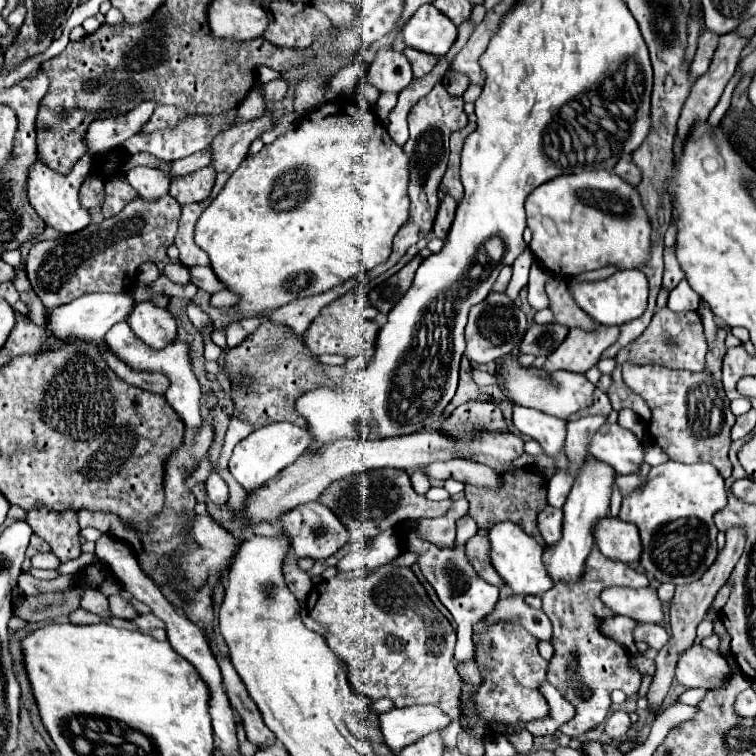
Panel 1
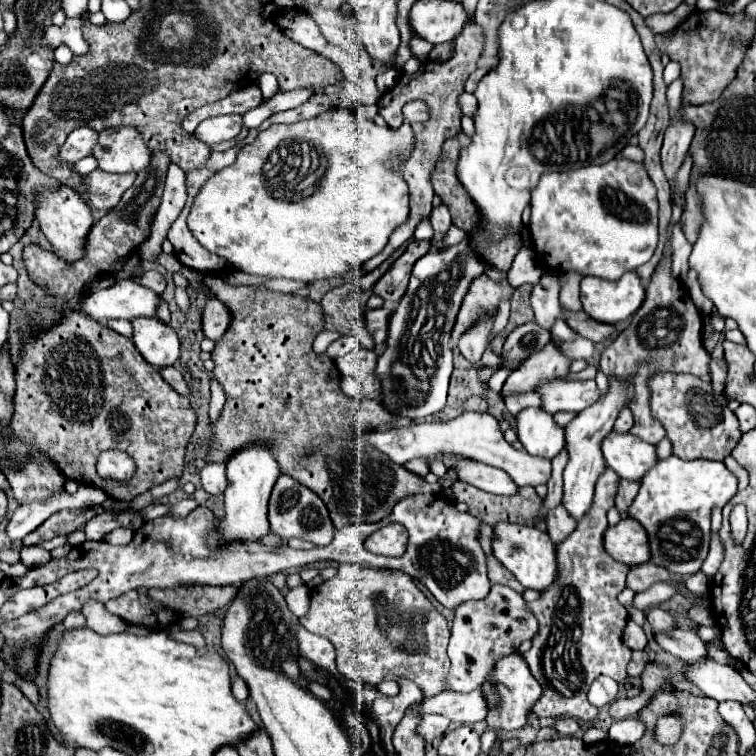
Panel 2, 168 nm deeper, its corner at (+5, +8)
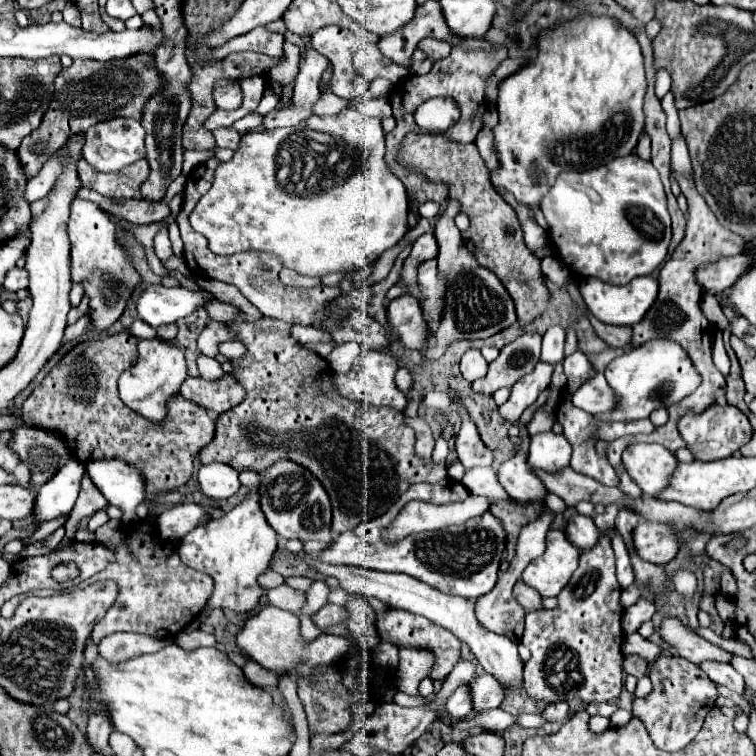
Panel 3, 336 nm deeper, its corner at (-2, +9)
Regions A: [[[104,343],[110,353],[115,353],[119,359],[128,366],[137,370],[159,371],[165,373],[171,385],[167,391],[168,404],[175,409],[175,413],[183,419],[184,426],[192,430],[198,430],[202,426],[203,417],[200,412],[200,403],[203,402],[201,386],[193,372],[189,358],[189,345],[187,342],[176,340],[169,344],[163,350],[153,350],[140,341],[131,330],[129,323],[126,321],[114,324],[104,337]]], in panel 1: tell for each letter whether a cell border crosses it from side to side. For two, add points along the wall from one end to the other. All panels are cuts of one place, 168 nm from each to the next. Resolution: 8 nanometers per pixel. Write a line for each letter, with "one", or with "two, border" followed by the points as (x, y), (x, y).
A: one

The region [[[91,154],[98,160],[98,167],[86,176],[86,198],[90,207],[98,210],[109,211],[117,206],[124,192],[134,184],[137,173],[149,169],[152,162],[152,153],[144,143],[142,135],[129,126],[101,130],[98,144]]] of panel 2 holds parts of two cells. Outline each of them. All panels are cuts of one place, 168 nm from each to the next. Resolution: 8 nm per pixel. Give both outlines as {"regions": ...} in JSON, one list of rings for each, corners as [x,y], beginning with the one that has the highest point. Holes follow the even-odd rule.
{"regions":[[[[129,126],[101,130],[98,144],[91,154],[98,160],[97,168],[118,174],[142,173],[142,170],[149,169],[152,162],[152,153],[144,143],[142,135]]],[[[96,168],[86,176],[90,207],[111,210],[120,202],[124,192],[134,184],[137,173],[118,174]]]]}

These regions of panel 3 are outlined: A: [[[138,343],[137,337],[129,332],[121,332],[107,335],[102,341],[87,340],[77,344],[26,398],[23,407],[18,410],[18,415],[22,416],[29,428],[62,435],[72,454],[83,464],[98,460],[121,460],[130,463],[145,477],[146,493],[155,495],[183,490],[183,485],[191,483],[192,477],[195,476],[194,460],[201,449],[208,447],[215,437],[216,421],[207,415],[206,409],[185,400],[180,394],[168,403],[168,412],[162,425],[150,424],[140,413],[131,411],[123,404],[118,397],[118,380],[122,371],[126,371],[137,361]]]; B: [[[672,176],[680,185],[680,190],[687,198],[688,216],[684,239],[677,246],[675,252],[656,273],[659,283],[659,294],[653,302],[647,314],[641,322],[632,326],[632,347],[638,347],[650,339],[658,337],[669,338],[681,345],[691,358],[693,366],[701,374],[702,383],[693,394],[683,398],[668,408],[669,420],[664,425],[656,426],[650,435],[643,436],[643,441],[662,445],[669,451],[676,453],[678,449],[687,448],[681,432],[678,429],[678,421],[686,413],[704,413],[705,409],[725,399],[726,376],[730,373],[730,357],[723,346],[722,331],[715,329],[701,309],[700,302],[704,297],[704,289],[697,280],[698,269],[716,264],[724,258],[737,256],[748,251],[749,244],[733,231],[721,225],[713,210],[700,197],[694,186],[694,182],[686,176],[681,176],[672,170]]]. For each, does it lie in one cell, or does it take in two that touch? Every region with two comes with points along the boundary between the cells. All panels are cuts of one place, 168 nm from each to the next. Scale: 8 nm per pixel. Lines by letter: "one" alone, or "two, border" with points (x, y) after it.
A: one
B: two, border (715, 330), (711, 338), (711, 357), (714, 366), (725, 376)

